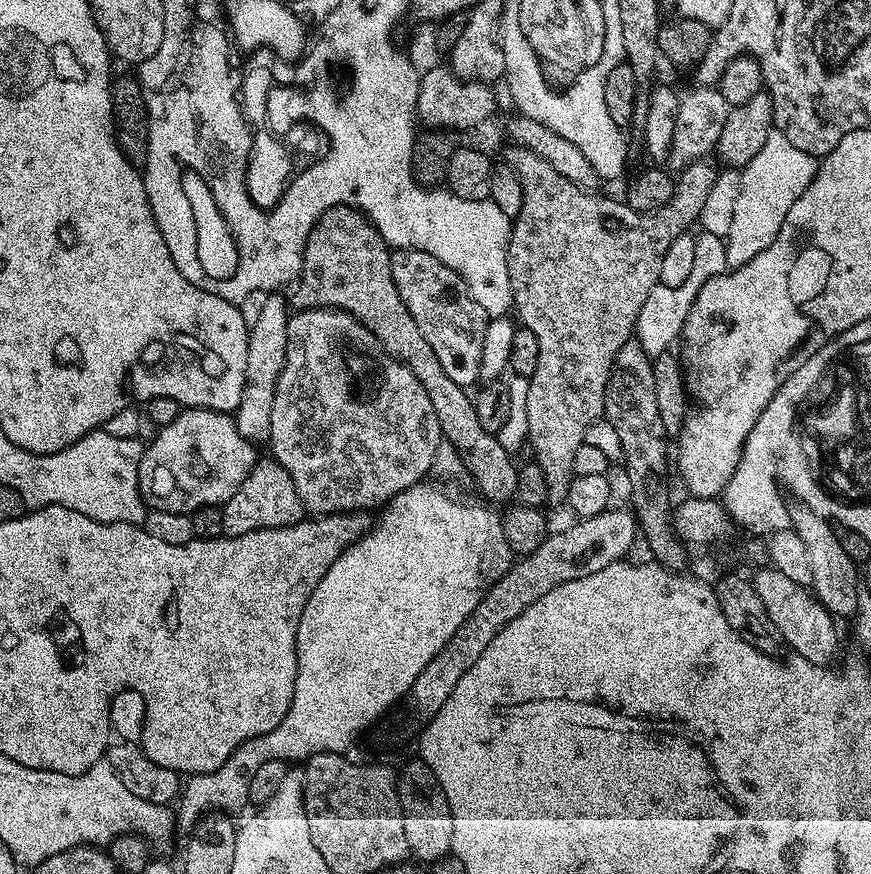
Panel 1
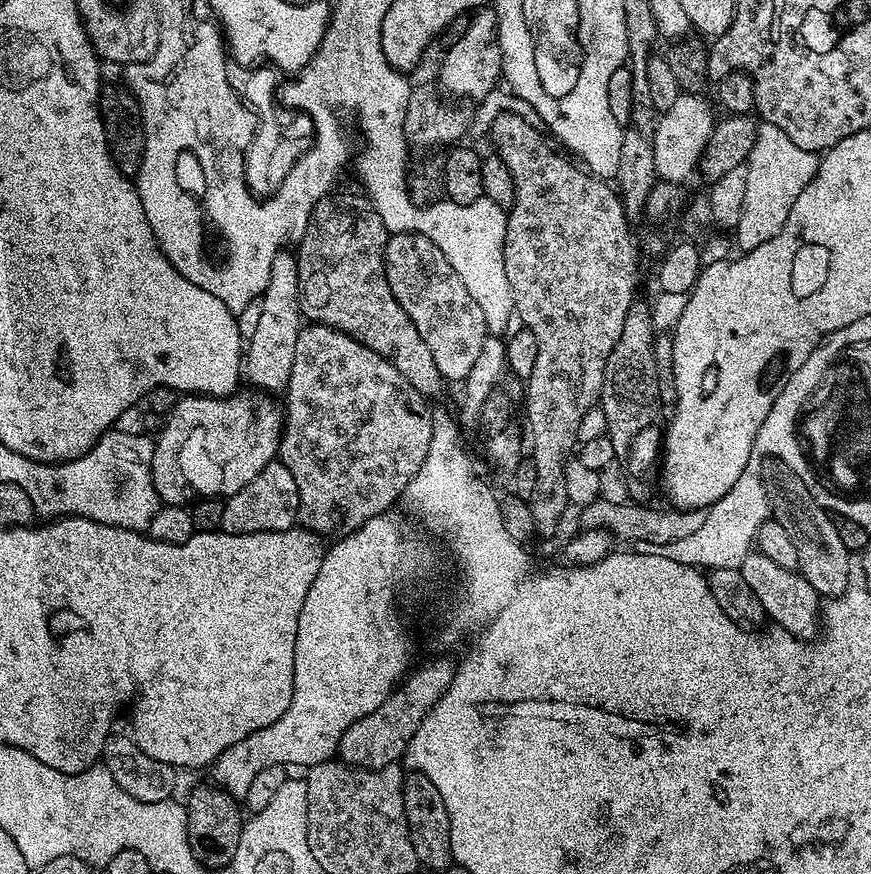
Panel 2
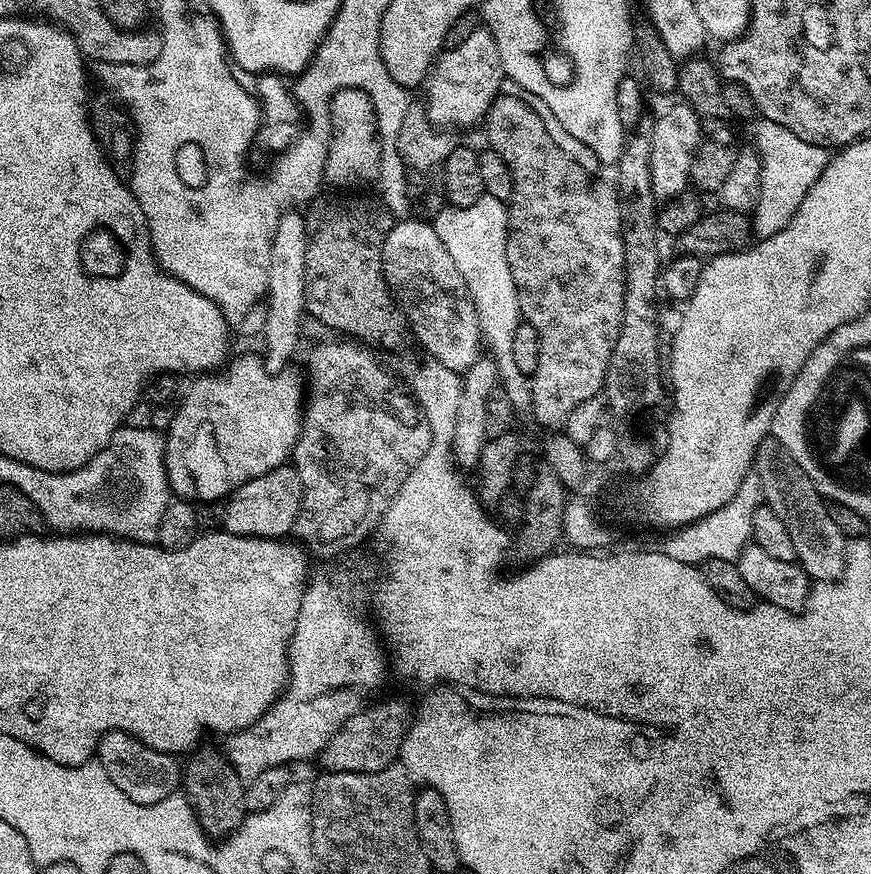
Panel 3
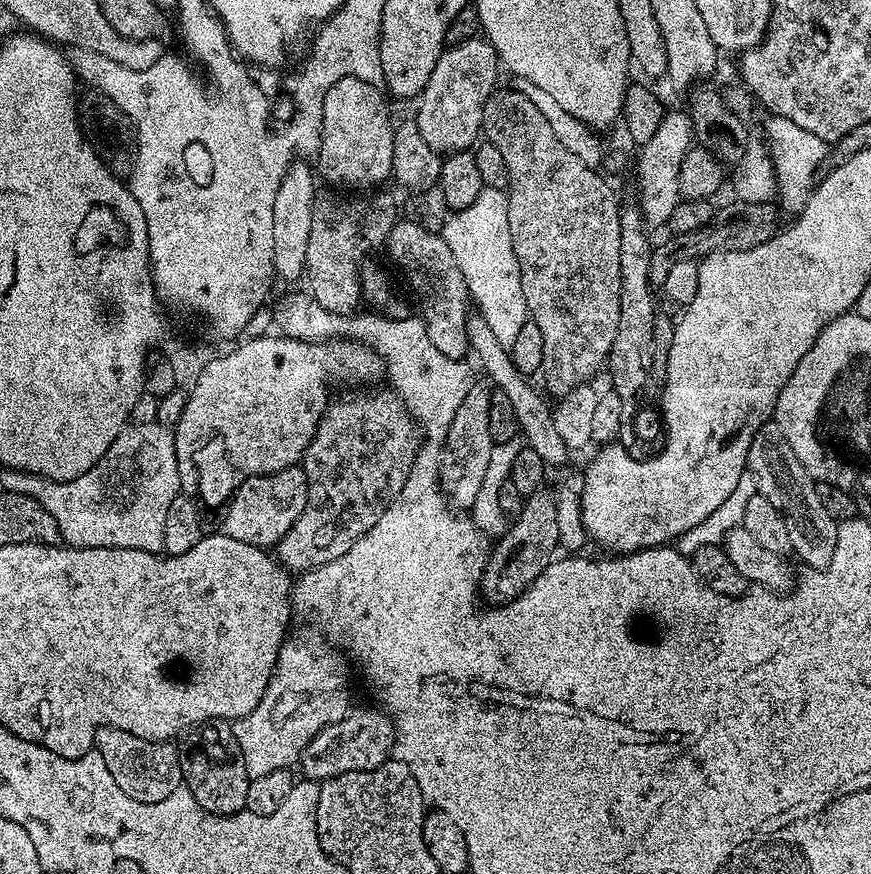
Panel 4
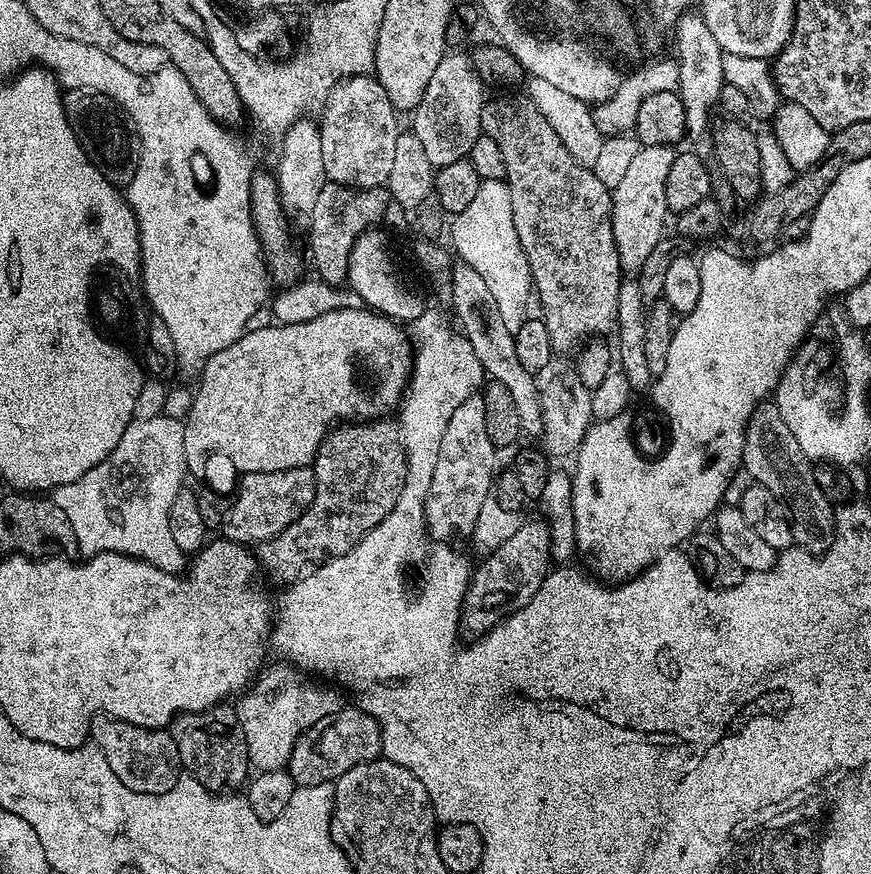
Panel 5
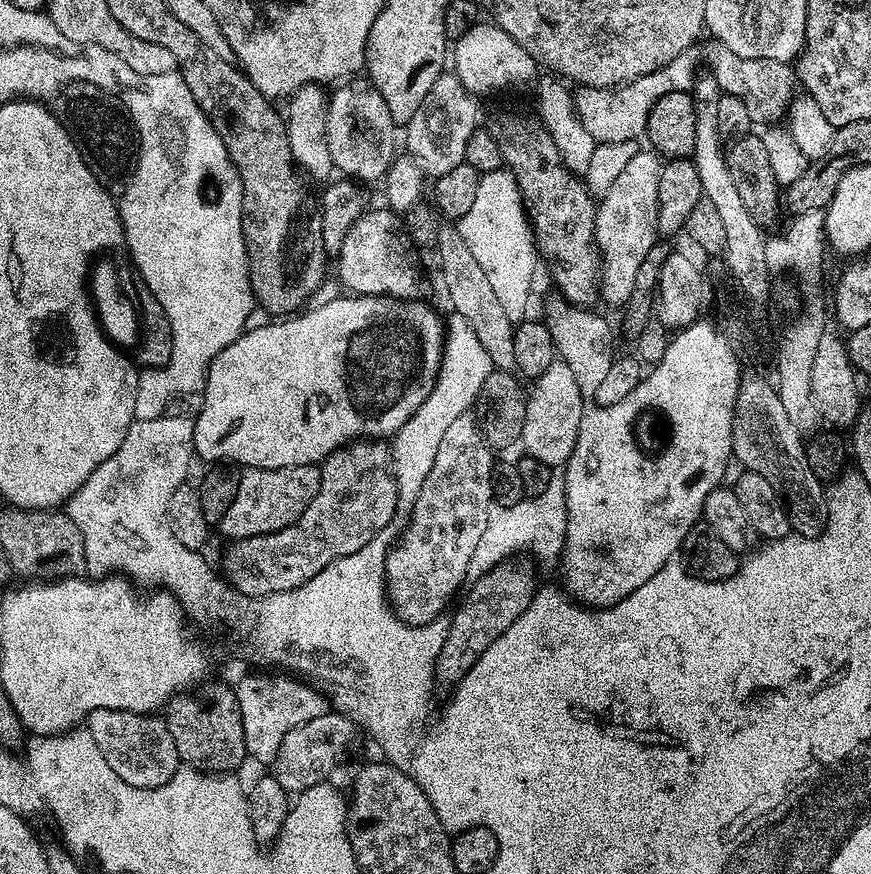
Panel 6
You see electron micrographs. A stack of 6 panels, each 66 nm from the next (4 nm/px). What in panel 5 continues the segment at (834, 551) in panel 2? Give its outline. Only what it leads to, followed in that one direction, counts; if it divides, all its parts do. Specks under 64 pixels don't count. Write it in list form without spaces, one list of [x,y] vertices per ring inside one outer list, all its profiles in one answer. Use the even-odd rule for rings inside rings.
[[[775,402],[757,404],[754,414],[748,419],[744,427],[742,468],[749,472],[747,475],[755,483],[766,486],[766,490],[770,490],[770,494],[774,494],[774,498],[784,505],[788,522],[792,526],[795,547],[819,554],[832,545],[836,527],[834,505],[818,482],[814,482],[813,465],[802,454],[798,442],[794,442],[794,434],[790,434],[786,422],[782,422],[782,414],[778,414]]]

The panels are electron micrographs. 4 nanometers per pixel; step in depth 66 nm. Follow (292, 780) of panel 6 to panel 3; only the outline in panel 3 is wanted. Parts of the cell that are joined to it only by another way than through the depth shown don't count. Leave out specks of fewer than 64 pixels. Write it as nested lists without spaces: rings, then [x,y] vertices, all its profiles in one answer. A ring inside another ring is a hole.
[[[384,700],[381,704],[377,702],[369,703],[358,714],[351,716],[345,724],[326,742],[326,746],[320,751],[318,757],[319,766],[326,772],[377,772],[386,766],[397,763],[400,759],[402,742],[408,733],[408,727],[411,726],[414,719],[413,709],[408,709],[408,704],[404,700]]]

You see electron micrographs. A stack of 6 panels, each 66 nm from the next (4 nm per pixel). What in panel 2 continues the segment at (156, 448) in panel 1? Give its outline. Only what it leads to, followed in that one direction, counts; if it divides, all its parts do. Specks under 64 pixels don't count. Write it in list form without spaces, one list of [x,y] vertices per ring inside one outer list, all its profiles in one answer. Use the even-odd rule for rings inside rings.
[[[184,394],[177,399],[174,410],[168,413],[164,421],[162,434],[155,437],[152,450],[152,481],[156,493],[158,493],[165,505],[187,505],[193,499],[192,492],[197,492],[195,495],[200,498],[227,498],[233,496],[235,492],[242,490],[242,486],[246,486],[251,480],[258,478],[261,470],[277,459],[280,451],[280,433],[282,431],[281,409],[277,405],[275,408],[268,400],[260,400],[255,404],[250,397],[240,395],[206,396],[203,394]]]

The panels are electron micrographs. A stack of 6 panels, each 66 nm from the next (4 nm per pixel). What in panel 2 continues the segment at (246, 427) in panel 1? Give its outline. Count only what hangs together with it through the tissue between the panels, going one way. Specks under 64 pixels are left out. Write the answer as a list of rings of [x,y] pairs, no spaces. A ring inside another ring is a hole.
[[[282,250],[274,258],[274,266],[270,268],[270,282],[263,296],[258,301],[260,313],[256,316],[256,325],[252,328],[252,341],[246,344],[246,380],[256,388],[265,388],[268,392],[287,389],[290,370],[294,366],[294,346],[298,346],[298,334],[302,327],[300,310],[300,279],[295,255],[288,250]]]

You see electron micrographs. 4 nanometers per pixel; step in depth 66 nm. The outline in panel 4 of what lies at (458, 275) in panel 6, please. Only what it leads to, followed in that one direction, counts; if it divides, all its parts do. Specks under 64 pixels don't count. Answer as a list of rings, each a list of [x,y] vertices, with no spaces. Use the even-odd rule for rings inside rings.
[[[472,314],[468,317],[468,347],[471,355],[473,357],[476,355],[477,362],[484,367],[485,374],[489,376],[487,379],[495,385],[499,392],[506,394],[506,398],[510,398],[510,406],[514,406],[514,418],[518,418],[520,432],[528,439],[525,440],[527,447],[532,448],[534,454],[538,454],[538,458],[544,460],[545,465],[566,463],[570,450],[566,442],[562,442],[562,438],[558,435],[558,428],[554,426],[553,405],[547,404],[532,389],[533,381],[517,370],[512,361],[511,351],[504,348],[502,342],[498,342],[498,338],[494,338],[490,326],[486,326],[486,318],[482,318],[479,314]]]

